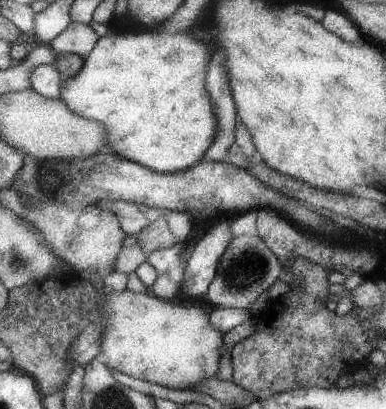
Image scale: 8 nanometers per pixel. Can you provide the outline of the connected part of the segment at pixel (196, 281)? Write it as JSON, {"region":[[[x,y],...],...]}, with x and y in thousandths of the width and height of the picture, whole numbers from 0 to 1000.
{"region":[[[601,535],[567,543],[510,592],[505,611],[479,643],[479,665],[466,689],[472,729],[516,729],[521,719],[534,716],[557,680],[567,631],[604,587],[596,567],[601,548]]]}

